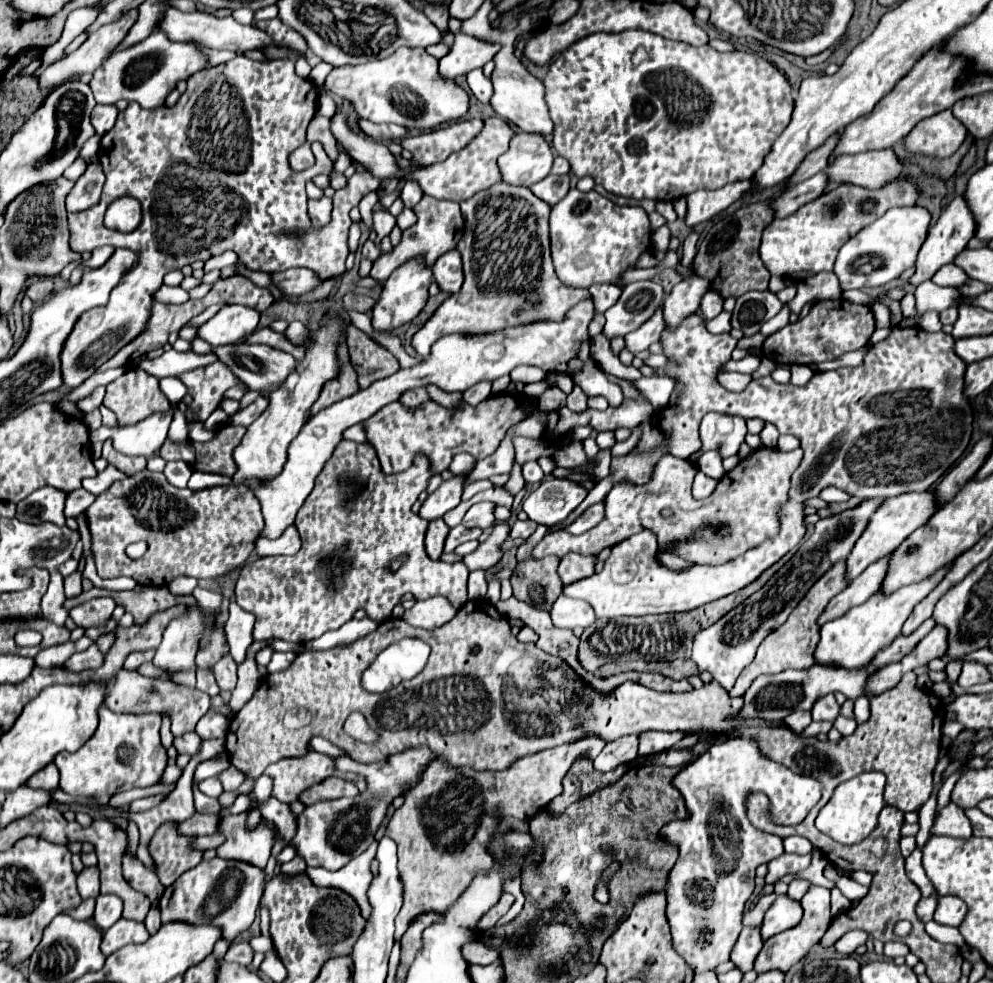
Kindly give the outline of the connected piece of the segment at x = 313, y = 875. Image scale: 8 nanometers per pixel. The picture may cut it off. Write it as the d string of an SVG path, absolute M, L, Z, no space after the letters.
M374 840L369 848L360 854L358 858L354 858L354 866L342 866L336 872L328 872L322 868L308 868L306 874L310 874L310 880L316 886L332 886L332 888L340 888L344 892L348 892L360 906L362 916L368 918L370 916L370 902L366 898L370 882L372 882L372 872L370 872L370 860L375 858L378 841Z

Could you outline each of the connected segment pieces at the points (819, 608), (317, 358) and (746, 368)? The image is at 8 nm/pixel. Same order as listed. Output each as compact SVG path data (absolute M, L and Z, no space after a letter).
M838 562L808 590L808 594L800 600L800 604L788 616L788 620L778 630L770 632L770 636L764 638L764 642L760 644L760 648L756 652L756 658L742 670L742 674L738 676L734 688L730 690L730 694L732 696L742 696L758 674L776 674L776 672L782 672L782 670L788 670L788 668L796 668L796 670L810 668L814 664L814 656L812 656L814 654L814 646L820 640L820 628L818 628L816 620L824 612L824 608L830 602L830 598L834 598L846 586L848 586L846 568L844 568L844 562Z
M332 320L326 328L318 328L314 332L314 342L306 350L306 358L298 362L296 370L286 378L286 382L270 394L270 406L266 412L254 420L242 442L234 448L234 462L238 466L236 474L232 476L234 486L246 486L246 480L260 480L262 484L278 476L286 462L286 448L290 440L296 438L300 428L304 426L304 414L308 414L310 406L316 402L322 386L326 380L334 378L338 372L338 362L336 362L336 344L342 340L340 334L340 320Z
M746 356L746 358L742 358L742 360L739 361L728 361L720 368L719 372L735 371L752 374L754 370L758 370L758 366L760 366L760 360L758 360L756 356Z

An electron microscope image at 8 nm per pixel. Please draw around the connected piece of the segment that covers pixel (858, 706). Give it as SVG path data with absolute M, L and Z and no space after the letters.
M858 698L854 702L854 718L856 718L858 724L866 722L870 718L870 702L868 702L868 698Z

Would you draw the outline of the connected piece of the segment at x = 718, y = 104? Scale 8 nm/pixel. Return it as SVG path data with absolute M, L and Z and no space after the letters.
M626 30L618 34L592 34L582 38L580 42L574 42L570 48L566 48L552 64L544 78L546 86L546 104L550 108L550 118L554 122L554 140L552 146L558 156L564 156L572 172L582 176L592 176L596 184L602 184L608 192L626 196L626 198L650 198L650 200L676 200L682 196L688 196L696 190L716 190L730 182L748 180L754 176L758 166L762 164L764 156L770 152L774 140L784 132L784 128L790 122L792 110L794 110L794 90L788 82L788 78L768 60L764 60L758 54L752 52L718 52L714 48L706 46L690 46L686 42L666 40L658 34L650 34L644 30Z

